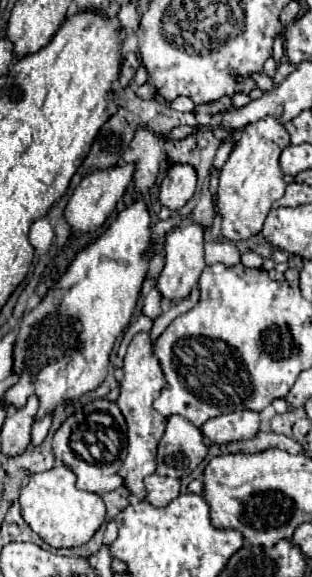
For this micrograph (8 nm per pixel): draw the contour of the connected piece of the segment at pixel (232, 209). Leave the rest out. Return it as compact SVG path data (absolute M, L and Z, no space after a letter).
M278 115L264 117L256 123L246 125L234 149L222 167L218 185L218 209L222 215L222 235L230 241L242 241L258 235L272 209L272 203L284 195L286 183L280 169L278 157L284 147L290 145L290 135L280 123Z

